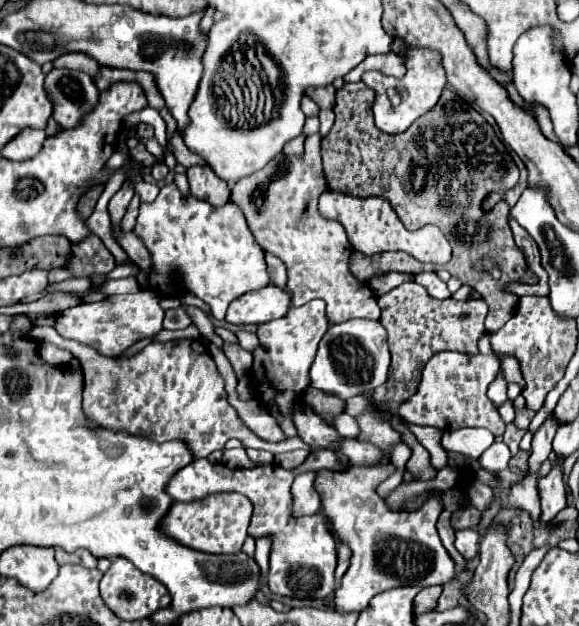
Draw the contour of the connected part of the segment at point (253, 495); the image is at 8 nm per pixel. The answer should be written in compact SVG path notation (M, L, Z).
M194 460L168 482L168 494L178 502L202 500L210 494L218 492L240 492L244 494L252 506L252 514L248 534L252 538L268 536L272 540L270 550L270 572L268 586L278 596L292 596L300 600L324 600L334 588L334 570L336 570L336 536L326 524L326 516L312 514L300 516L292 520L292 492L290 486L294 482L294 472L282 466L258 466L252 470L244 468L228 468L224 464L210 464L204 460Z

